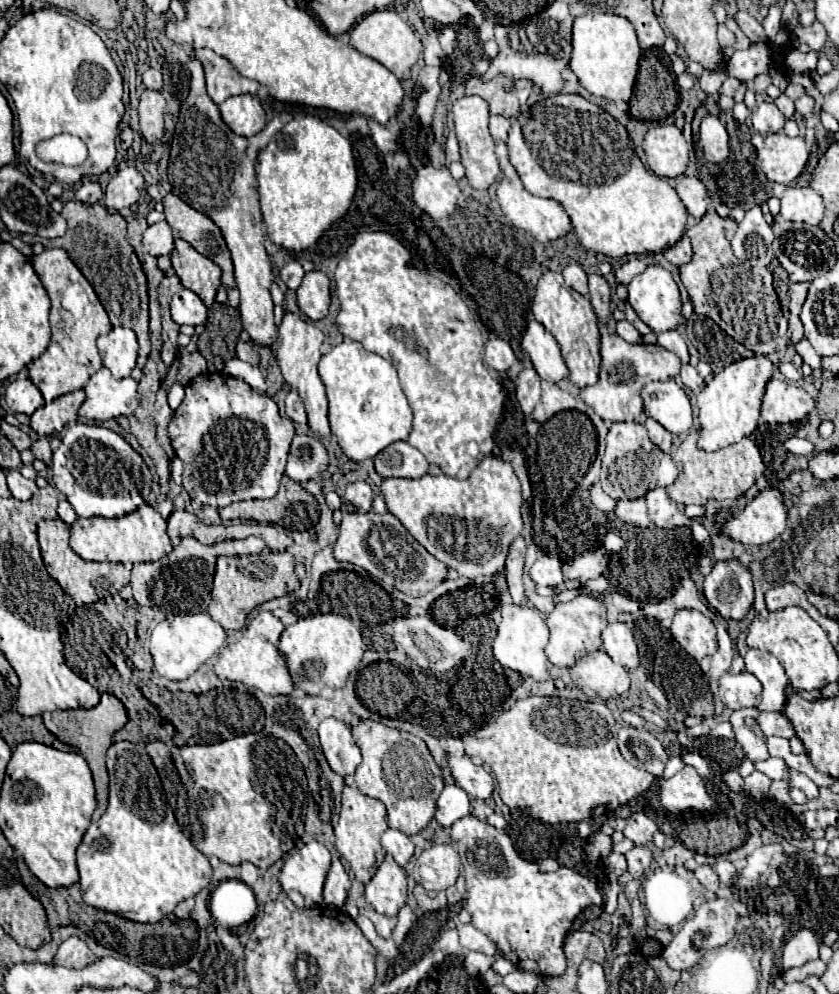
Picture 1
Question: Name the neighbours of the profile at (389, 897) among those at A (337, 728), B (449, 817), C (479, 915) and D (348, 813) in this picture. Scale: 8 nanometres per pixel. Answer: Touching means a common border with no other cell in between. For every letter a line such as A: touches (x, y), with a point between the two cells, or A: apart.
A: apart
B: apart
C: apart
D: touches (376, 869)

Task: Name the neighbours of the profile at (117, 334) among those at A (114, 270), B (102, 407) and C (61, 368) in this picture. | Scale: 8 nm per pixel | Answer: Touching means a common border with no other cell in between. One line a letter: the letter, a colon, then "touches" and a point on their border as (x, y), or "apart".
A: touches (134, 333)
B: touches (113, 375)
C: touches (97, 347)

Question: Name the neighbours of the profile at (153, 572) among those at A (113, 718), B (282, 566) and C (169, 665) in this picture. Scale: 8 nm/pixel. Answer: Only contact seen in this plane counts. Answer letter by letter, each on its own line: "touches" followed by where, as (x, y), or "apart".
A: apart
B: touches (215, 567)
C: touches (193, 613)

